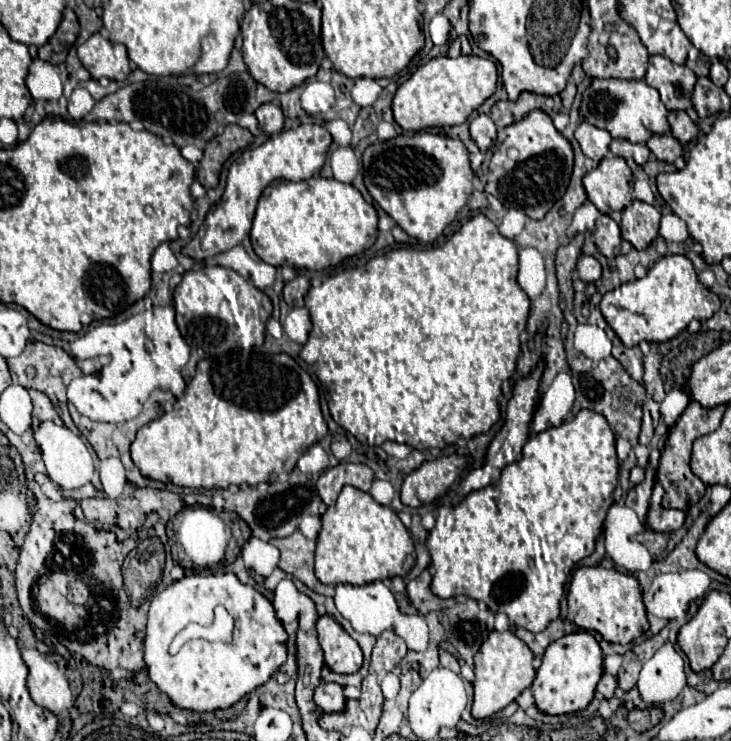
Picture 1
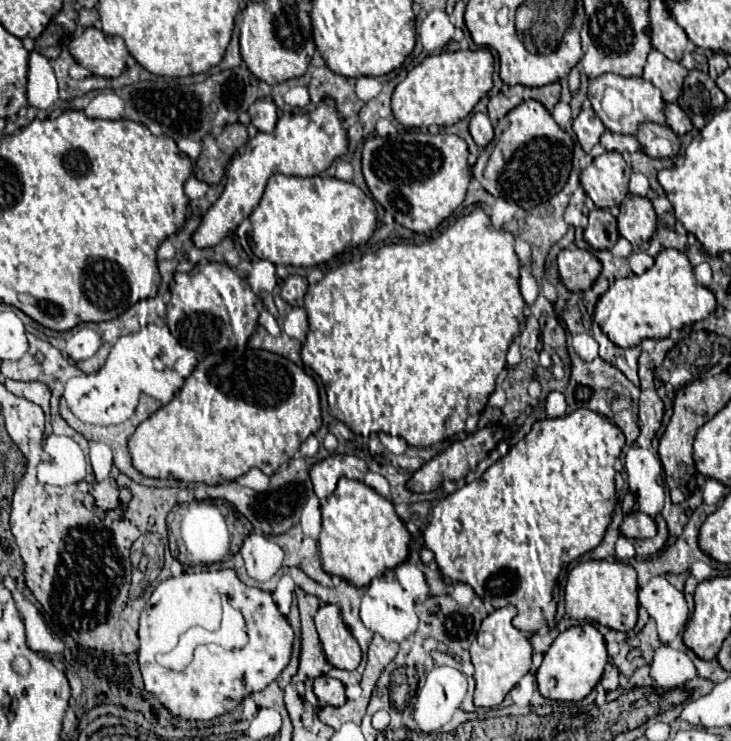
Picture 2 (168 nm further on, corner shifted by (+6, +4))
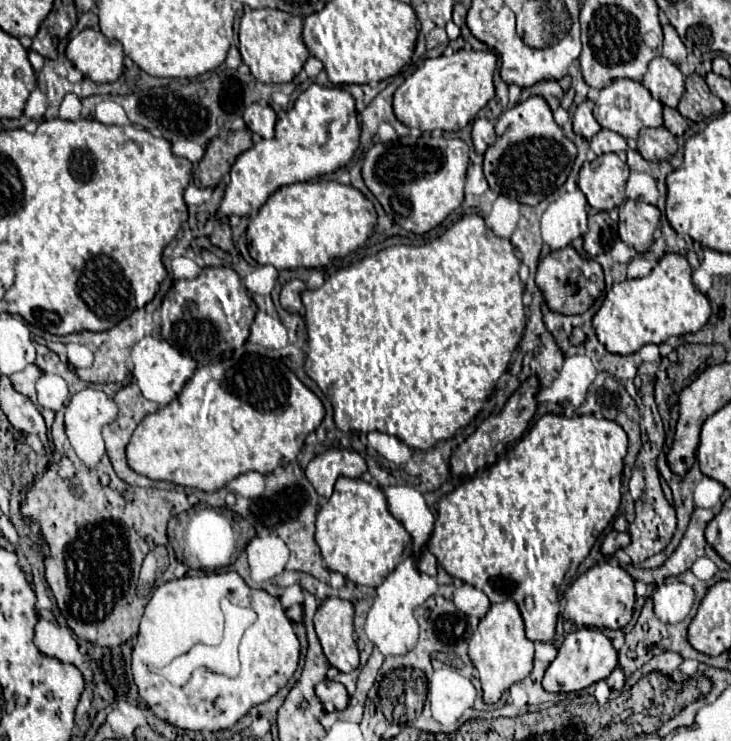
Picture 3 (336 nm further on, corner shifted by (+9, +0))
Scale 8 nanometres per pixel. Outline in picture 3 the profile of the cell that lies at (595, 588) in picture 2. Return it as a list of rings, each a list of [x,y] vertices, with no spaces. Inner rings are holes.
[[[595,564],[587,572],[583,572],[565,592],[567,604],[563,610],[563,618],[571,620],[577,626],[589,628],[611,628],[621,630],[629,624],[635,606],[635,580],[631,580],[629,572],[619,564]]]

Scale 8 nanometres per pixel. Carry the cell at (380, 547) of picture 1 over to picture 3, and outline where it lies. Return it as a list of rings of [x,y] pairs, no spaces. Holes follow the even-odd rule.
[[[339,478],[327,504],[317,514],[315,540],[321,548],[321,556],[331,572],[343,574],[357,586],[375,588],[383,582],[401,560],[409,532],[395,520],[387,508],[387,498],[379,486],[363,482],[361,478]]]

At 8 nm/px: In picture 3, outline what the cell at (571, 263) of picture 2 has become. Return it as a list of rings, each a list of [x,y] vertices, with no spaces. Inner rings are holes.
[[[567,246],[559,252],[547,254],[539,262],[537,286],[543,290],[545,302],[549,304],[551,310],[567,312],[567,314],[581,314],[595,302],[595,298],[599,298],[599,294],[605,288],[605,282],[603,282],[603,270],[599,262],[595,262],[593,258],[583,258],[577,254],[573,246]]]

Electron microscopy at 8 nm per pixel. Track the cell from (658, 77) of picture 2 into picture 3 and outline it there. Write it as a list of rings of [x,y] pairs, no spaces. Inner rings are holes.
[[[657,56],[655,60],[651,60],[647,74],[643,76],[643,86],[649,88],[649,92],[657,100],[661,100],[661,104],[675,108],[679,98],[685,92],[683,80],[685,78],[683,78],[681,70],[673,62]]]

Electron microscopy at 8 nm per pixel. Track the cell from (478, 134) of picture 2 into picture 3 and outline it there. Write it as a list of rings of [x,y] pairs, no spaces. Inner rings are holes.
[[[477,118],[473,122],[473,130],[471,130],[471,138],[473,138],[473,146],[477,154],[483,154],[493,142],[495,142],[495,130],[493,124],[487,118]]]

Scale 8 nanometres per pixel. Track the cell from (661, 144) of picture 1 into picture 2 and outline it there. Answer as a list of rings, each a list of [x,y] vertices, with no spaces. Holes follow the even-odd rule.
[[[640,124],[636,138],[642,146],[642,152],[646,152],[650,158],[670,158],[680,150],[680,138],[666,124]]]

